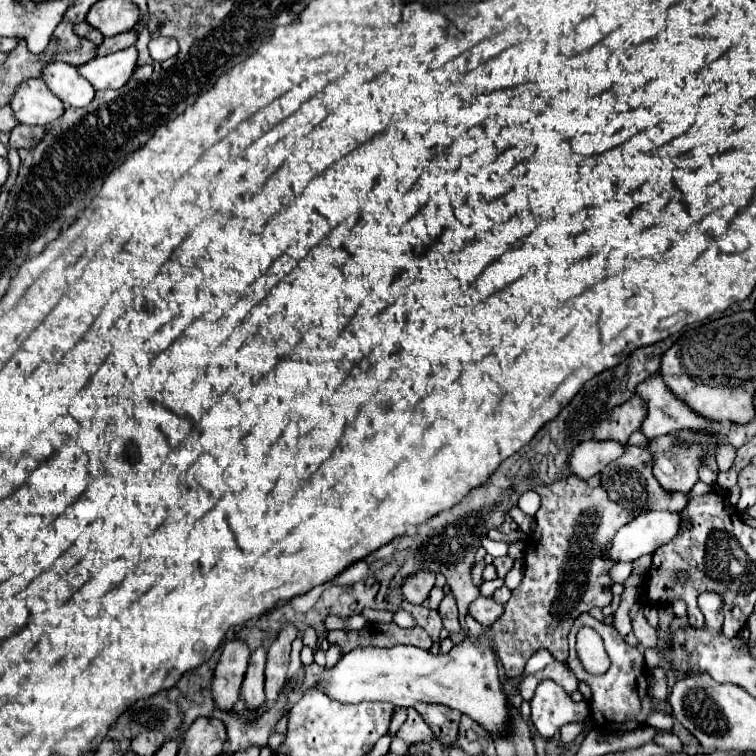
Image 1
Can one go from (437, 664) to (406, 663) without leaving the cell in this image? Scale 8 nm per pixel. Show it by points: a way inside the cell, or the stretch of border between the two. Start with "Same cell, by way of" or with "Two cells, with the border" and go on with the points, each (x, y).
Same cell, by way of (421, 667)

